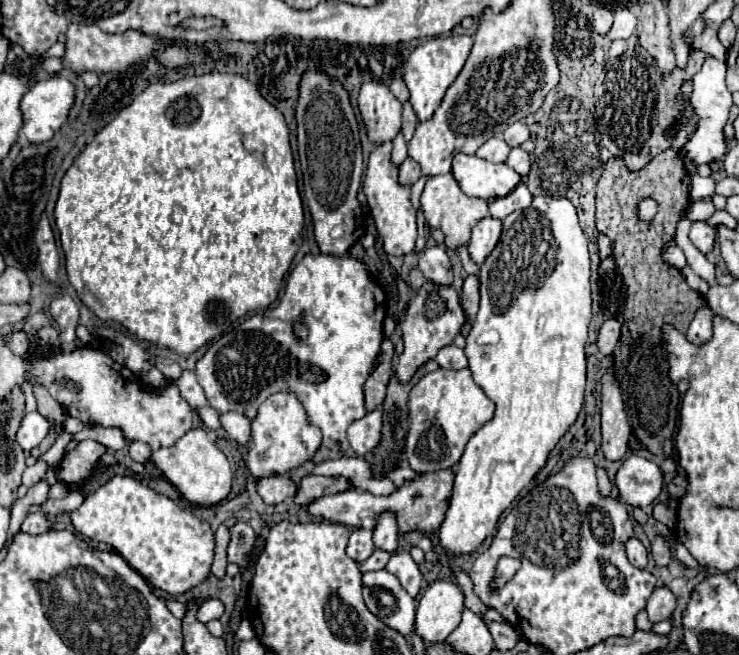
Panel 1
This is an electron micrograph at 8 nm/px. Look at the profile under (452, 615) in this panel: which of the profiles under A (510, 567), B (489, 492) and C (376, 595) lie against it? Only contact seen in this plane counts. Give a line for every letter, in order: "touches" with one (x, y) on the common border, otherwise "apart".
A: apart
B: apart
C: touches (415, 613)

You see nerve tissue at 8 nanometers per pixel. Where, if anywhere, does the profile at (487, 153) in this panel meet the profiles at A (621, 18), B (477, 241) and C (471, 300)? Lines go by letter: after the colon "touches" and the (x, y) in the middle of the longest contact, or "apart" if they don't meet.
A: apart
B: apart
C: apart

